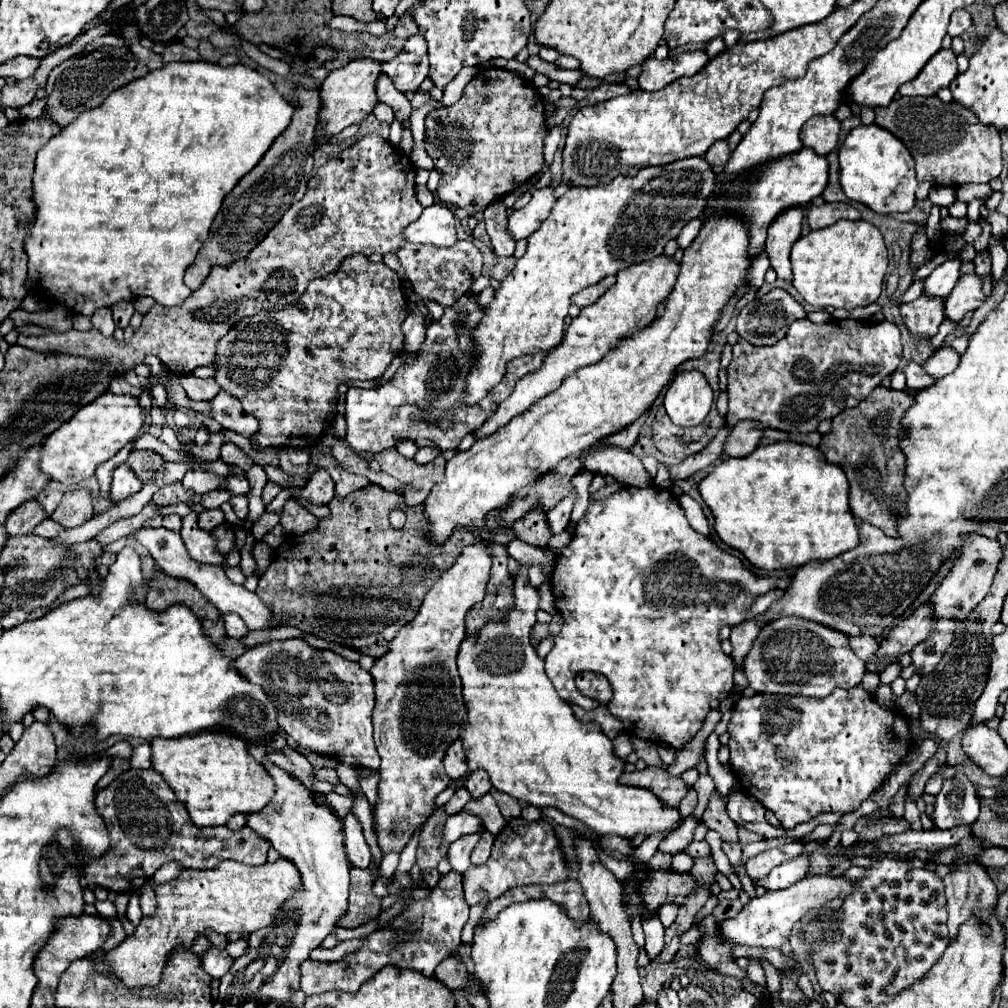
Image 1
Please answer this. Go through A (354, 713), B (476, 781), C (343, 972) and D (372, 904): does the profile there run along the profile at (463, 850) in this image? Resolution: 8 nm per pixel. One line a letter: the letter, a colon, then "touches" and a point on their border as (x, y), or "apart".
A: apart
B: apart
C: touches (456, 871)
D: apart

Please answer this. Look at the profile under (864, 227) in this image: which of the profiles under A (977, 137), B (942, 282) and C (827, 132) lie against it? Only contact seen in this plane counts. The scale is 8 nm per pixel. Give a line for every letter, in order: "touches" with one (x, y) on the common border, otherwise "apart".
A: apart
B: apart
C: apart

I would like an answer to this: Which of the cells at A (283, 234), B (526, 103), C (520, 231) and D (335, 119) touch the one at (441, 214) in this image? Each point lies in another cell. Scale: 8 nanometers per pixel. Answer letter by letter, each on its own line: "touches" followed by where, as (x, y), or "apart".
A: touches (411, 223)
B: touches (444, 203)
C: apart
D: apart

